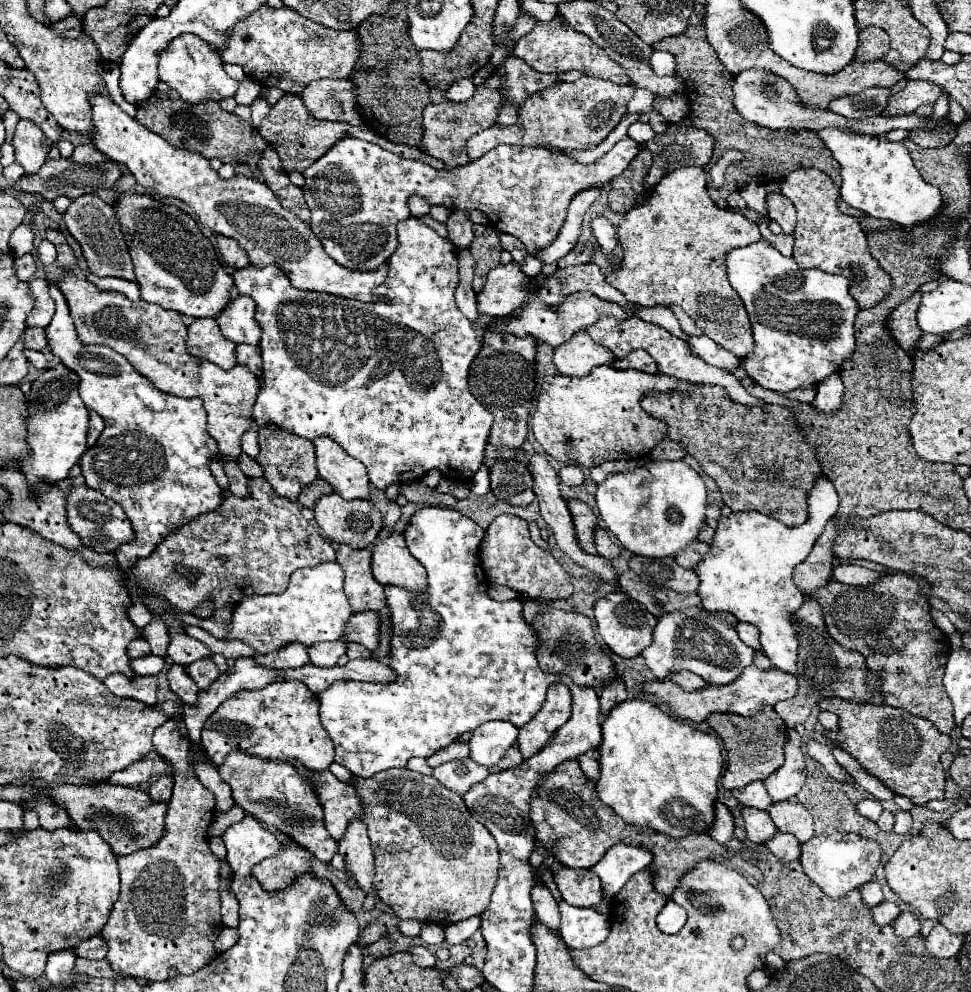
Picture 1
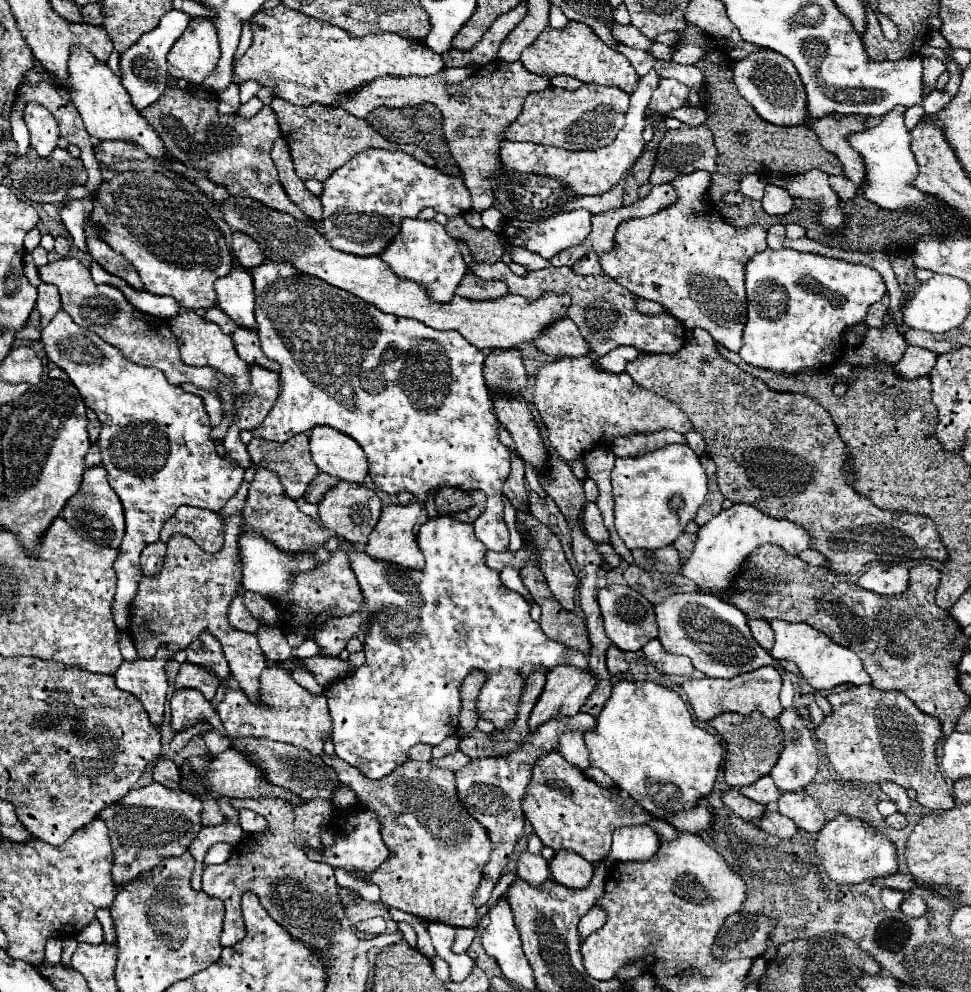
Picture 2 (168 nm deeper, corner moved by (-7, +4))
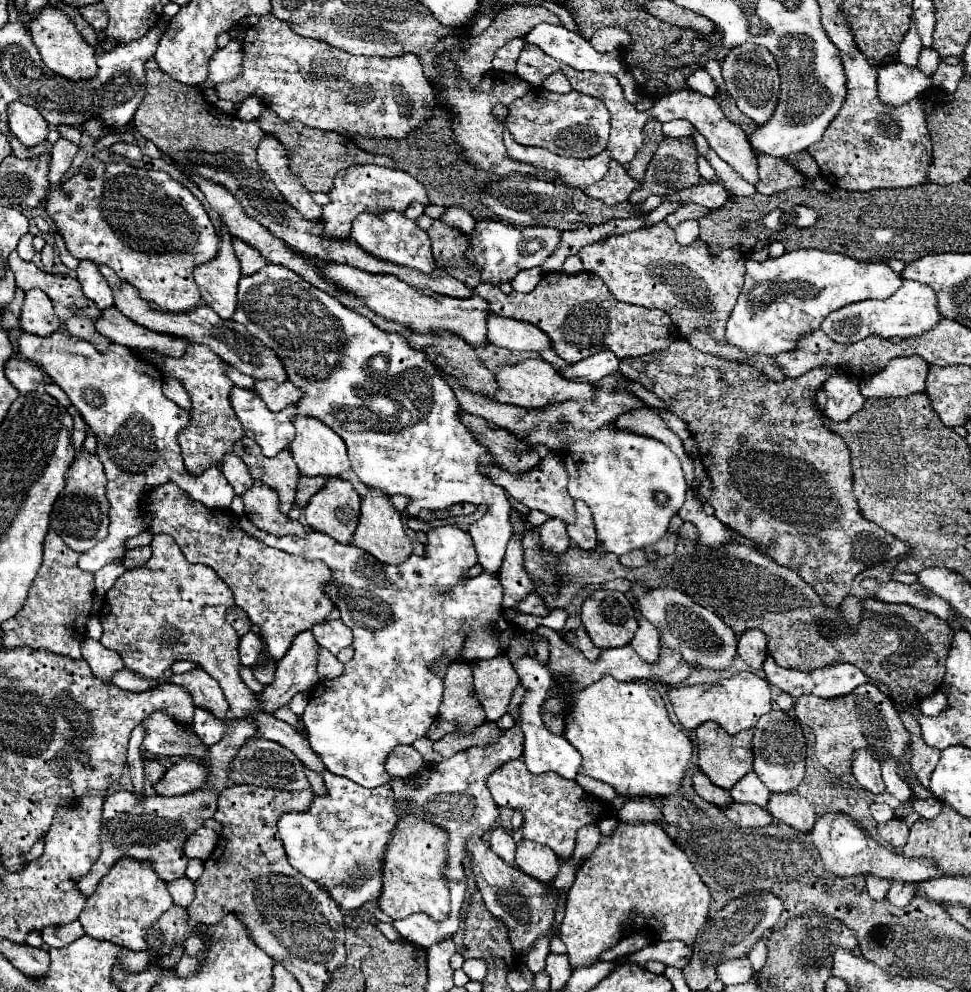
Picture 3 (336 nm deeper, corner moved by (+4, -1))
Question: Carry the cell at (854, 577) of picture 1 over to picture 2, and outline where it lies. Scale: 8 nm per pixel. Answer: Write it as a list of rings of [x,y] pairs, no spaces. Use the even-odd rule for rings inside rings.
[[[872,563],[860,573],[858,585],[880,595],[900,595],[908,587],[908,569],[898,565]]]

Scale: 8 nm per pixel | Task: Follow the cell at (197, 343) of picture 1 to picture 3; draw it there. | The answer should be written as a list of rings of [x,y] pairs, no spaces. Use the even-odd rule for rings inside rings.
[[[205,344],[189,346],[189,350],[181,358],[165,358],[163,370],[165,376],[179,380],[189,392],[191,422],[187,430],[181,430],[181,434],[177,434],[177,442],[181,448],[185,468],[189,470],[189,474],[199,476],[207,468],[219,466],[223,456],[233,452],[233,444],[245,436],[243,426],[229,402],[229,388],[233,388],[233,382],[223,372],[225,362]]]

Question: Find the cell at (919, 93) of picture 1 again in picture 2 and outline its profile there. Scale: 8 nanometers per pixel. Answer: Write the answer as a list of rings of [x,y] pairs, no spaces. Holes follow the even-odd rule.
[[[934,57],[924,59],[924,77],[922,77],[924,87],[934,89],[938,77],[940,77],[944,71],[946,71],[946,65],[944,65],[940,59],[934,59]]]

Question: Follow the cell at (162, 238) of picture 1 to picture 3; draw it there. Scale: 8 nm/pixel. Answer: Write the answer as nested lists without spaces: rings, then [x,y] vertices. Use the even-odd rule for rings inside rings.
[[[91,156],[81,164],[73,178],[49,194],[45,210],[55,222],[57,232],[63,236],[67,250],[77,260],[91,260],[95,264],[109,266],[123,280],[135,286],[143,300],[155,302],[161,310],[185,312],[199,304],[201,294],[193,280],[193,268],[209,262],[217,254],[219,238],[201,202],[183,184],[169,178],[169,174],[137,168],[125,162],[105,164]]]

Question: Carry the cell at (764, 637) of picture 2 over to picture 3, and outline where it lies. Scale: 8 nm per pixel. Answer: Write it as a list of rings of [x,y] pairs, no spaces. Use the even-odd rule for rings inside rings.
[[[747,630],[739,638],[737,654],[753,670],[761,670],[763,660],[767,658],[767,638],[765,638],[765,634],[761,634],[761,630]]]

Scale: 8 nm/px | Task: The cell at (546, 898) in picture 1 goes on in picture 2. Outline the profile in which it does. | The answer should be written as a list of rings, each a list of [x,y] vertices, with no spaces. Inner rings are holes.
[[[522,853],[518,859],[518,875],[522,881],[526,881],[532,887],[540,887],[548,881],[548,863],[540,855]]]

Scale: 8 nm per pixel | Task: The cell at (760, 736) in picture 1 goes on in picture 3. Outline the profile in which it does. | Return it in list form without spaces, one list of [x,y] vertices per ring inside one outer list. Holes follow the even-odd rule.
[[[705,722],[699,728],[695,728],[695,736],[697,736],[699,768],[709,776],[709,780],[715,782],[715,786],[729,790],[747,772],[751,772],[751,768],[753,768],[753,752],[751,752],[753,730],[745,730],[745,732],[731,736],[721,726],[717,726],[715,722]]]

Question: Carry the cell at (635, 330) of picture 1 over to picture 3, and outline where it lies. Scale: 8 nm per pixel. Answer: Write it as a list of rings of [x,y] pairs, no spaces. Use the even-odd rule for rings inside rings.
[[[589,272],[543,274],[541,282],[529,294],[513,292],[511,296],[505,296],[497,286],[491,284],[479,284],[475,288],[475,294],[487,300],[495,314],[523,320],[541,328],[549,336],[553,352],[571,364],[601,350],[611,350],[619,360],[643,356],[665,350],[679,338],[679,330],[673,326],[669,314],[663,310],[631,306],[615,300],[605,282]]]

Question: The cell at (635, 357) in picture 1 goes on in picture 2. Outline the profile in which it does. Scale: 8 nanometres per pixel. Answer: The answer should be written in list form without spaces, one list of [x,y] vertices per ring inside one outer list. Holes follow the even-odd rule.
[[[616,347],[614,351],[606,353],[600,357],[600,369],[606,369],[610,373],[620,373],[626,369],[626,365],[630,361],[634,361],[636,357],[640,357],[642,353],[638,349],[632,347]]]

